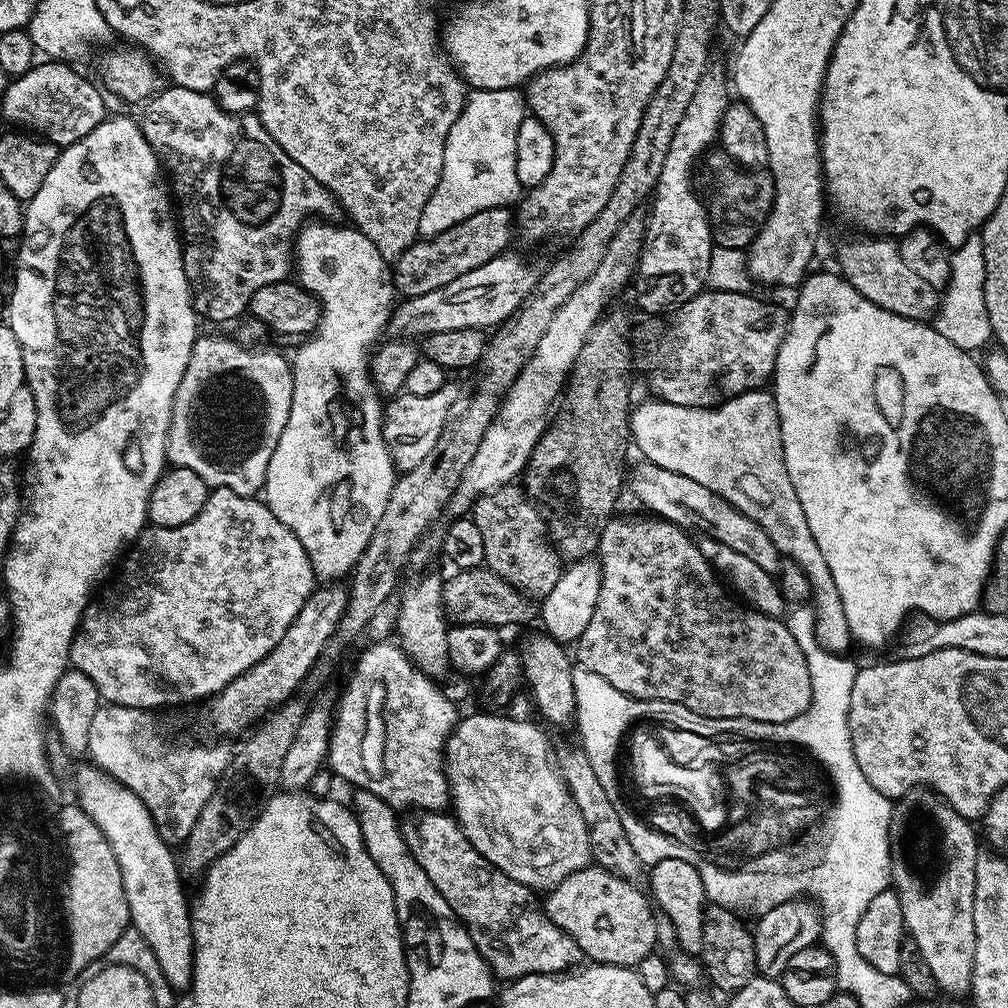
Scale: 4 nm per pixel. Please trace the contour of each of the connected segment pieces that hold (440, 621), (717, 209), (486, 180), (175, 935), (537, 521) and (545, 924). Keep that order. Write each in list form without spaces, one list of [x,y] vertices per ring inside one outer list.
[[[424,576],[416,580],[400,596],[400,613],[396,612],[395,631],[399,634],[399,647],[404,649],[409,660],[429,678],[437,678],[444,671],[449,671],[448,658],[448,630],[449,621],[446,619],[444,603],[442,602],[442,590],[444,585],[441,577]]]
[[[717,154],[712,164],[716,167],[717,188],[712,197],[707,197],[706,207],[712,222],[713,241],[722,247],[747,249],[768,221],[776,197],[774,182],[767,171],[741,168],[723,154]]]
[[[514,88],[476,90],[465,99],[462,114],[458,114],[454,126],[450,126],[450,134],[446,138],[440,181],[430,202],[426,202],[426,210],[422,210],[421,237],[437,236],[482,210],[512,206],[521,199],[522,189],[514,171],[514,146],[518,142],[518,126],[522,126],[525,115],[525,93]]]
[[[87,766],[76,772],[76,796],[81,810],[102,830],[106,842],[110,842],[110,850],[114,850],[114,858],[118,858],[118,866],[122,874],[122,886],[126,890],[128,918],[131,927],[146,938],[150,950],[154,950],[154,958],[158,958],[158,966],[162,966],[162,974],[166,974],[166,982],[174,990],[191,989],[192,964],[196,961],[196,943],[192,937],[192,914],[190,900],[184,897],[184,884],[180,881],[182,868],[172,857],[169,841],[162,838],[150,810],[126,786],[118,783],[114,777],[106,775],[101,768]]]
[[[519,483],[506,484],[479,497],[471,508],[470,519],[482,534],[482,547],[486,549],[484,564],[498,574],[498,578],[533,598],[546,597],[554,590],[562,571],[562,557],[546,535],[546,520],[541,509]]]
[[[438,811],[429,812],[419,818],[420,845],[412,848],[412,857],[420,863],[422,870],[426,870],[426,874],[430,874],[430,882],[434,882],[442,898],[450,902],[456,917],[468,928],[474,946],[499,979],[501,976],[504,982],[511,982],[530,974],[554,976],[575,969],[585,959],[583,950],[574,938],[570,938],[570,934],[554,926],[554,922],[550,922],[543,915],[535,916],[532,913],[533,893],[529,889],[502,874],[502,870],[495,868],[489,860],[482,858],[482,854],[478,854],[478,850],[474,850],[466,834],[460,829],[455,815]]]

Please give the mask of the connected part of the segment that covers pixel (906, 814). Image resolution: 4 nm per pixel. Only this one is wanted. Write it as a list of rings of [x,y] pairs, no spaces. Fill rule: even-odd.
[[[912,788],[905,796],[899,797],[898,803],[893,807],[892,810],[892,821],[889,826],[889,850],[892,852],[892,877],[891,877],[891,887],[898,894],[898,898],[900,899],[900,905],[902,906],[902,918],[904,919],[904,927],[906,929],[907,935],[917,944],[918,949],[922,950],[922,955],[926,958],[927,965],[930,966],[931,973],[934,974],[934,981],[937,982],[937,986],[939,991],[943,993],[945,996],[964,996],[967,997],[972,990],[972,971],[974,970],[974,866],[976,865],[976,857],[978,855],[978,847],[976,848],[976,836],[978,840],[978,832],[976,832],[971,823],[967,820],[963,820],[963,818],[957,814],[956,811],[953,810],[945,802],[944,799],[941,798],[937,792],[932,791],[930,788]]]

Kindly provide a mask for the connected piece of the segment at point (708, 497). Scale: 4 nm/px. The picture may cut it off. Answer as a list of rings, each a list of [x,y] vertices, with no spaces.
[[[640,462],[640,465],[632,472],[632,480],[630,476],[630,488],[631,484],[633,494],[648,507],[645,509],[648,509],[659,519],[668,520],[672,524],[678,525],[687,524],[686,522],[690,520],[702,521],[706,525],[707,535],[711,539],[744,554],[750,562],[757,563],[758,566],[762,567],[762,570],[766,570],[772,575],[779,571],[782,557],[762,526],[754,522],[752,518],[747,518],[732,504],[714,494],[712,490],[706,489],[706,486],[700,482],[696,482],[686,475],[666,470],[664,467]]]

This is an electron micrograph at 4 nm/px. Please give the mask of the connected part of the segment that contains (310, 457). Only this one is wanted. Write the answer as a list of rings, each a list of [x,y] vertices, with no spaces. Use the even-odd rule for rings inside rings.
[[[308,222],[296,235],[294,245],[294,276],[305,290],[315,296],[320,304],[320,325],[303,341],[304,344],[291,357],[292,366],[292,401],[290,402],[290,418],[286,418],[286,430],[282,430],[282,438],[278,438],[278,446],[274,446],[274,454],[270,454],[270,466],[266,466],[266,480],[262,489],[262,499],[268,509],[296,535],[298,542],[302,542],[302,550],[310,558],[312,568],[317,577],[324,582],[340,582],[355,568],[358,558],[366,550],[370,542],[370,534],[374,534],[374,526],[378,526],[378,518],[382,518],[382,510],[386,510],[386,502],[390,502],[390,490],[396,485],[398,469],[392,460],[392,450],[384,440],[384,405],[382,393],[376,387],[375,379],[370,371],[370,353],[374,346],[381,343],[385,335],[388,320],[392,316],[394,301],[398,293],[394,287],[394,272],[390,261],[378,254],[378,246],[366,238],[354,226],[339,228],[336,222]]]

